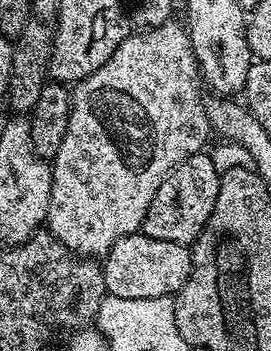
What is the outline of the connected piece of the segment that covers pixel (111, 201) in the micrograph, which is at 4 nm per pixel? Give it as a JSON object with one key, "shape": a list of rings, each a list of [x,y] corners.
{"shape":[[[177,21],[161,23],[158,27],[148,27],[145,31],[138,31],[134,35],[128,36],[124,41],[120,41],[116,53],[112,53],[112,57],[108,57],[108,61],[104,61],[104,65],[100,65],[100,69],[96,69],[96,73],[73,84],[70,93],[68,129],[64,133],[64,141],[60,141],[60,149],[52,160],[50,169],[52,197],[45,221],[45,226],[67,249],[79,257],[105,257],[112,249],[112,245],[116,245],[116,241],[120,241],[120,237],[128,237],[141,232],[142,222],[148,213],[148,205],[152,205],[152,197],[156,197],[156,189],[160,189],[160,185],[168,177],[170,170],[176,165],[180,165],[188,157],[199,154],[205,148],[202,146],[205,145],[206,138],[211,138],[206,99],[204,94],[202,95],[202,91],[204,92],[204,80],[198,70],[190,32],[181,22],[177,23]]]}

